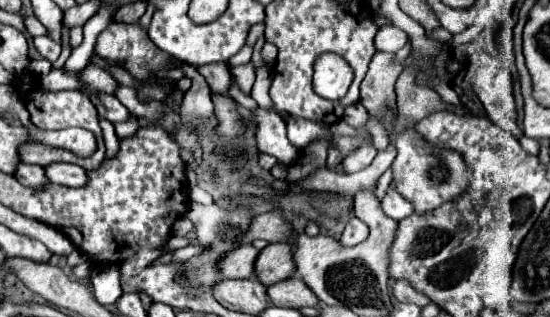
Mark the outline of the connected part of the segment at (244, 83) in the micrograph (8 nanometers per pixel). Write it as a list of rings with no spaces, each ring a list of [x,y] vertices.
[[[250,61],[250,63],[246,63],[246,65],[232,67],[232,75],[236,77],[240,89],[242,89],[244,93],[250,93],[252,85],[254,85],[254,77],[256,77],[256,67],[254,67],[254,63]]]

